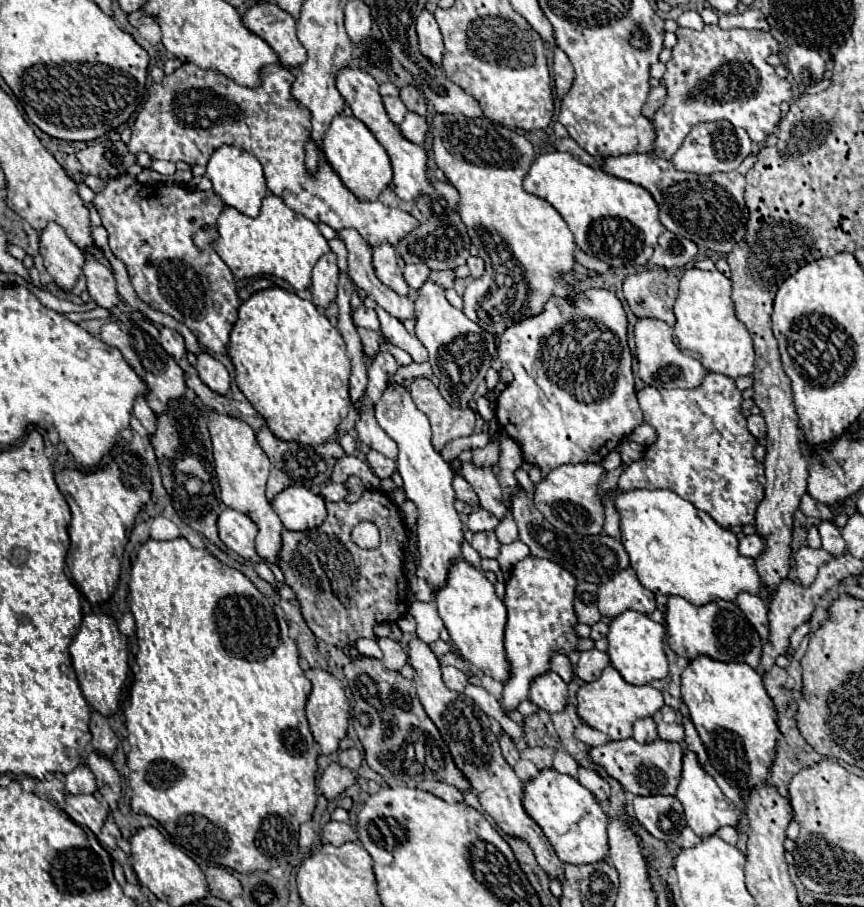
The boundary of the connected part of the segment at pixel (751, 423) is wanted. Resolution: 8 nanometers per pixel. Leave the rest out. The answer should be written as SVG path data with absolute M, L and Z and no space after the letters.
M758 414L758 416L748 416L748 430L754 438L758 440L764 440L766 438L766 422L764 418Z

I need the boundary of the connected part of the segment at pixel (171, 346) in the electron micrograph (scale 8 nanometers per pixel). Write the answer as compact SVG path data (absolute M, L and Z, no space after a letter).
M162 328L160 334L162 334L162 340L160 340L162 348L164 348L176 362L180 362L180 358L186 354L184 338L182 338L176 330L172 330L172 328Z

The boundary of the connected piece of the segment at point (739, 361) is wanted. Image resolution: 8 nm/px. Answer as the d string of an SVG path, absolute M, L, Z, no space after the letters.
M698 268L686 270L680 276L680 292L674 304L674 342L682 352L692 352L708 372L720 372L730 378L740 378L754 372L754 348L750 332L734 314L730 292L732 282L722 272L704 272Z

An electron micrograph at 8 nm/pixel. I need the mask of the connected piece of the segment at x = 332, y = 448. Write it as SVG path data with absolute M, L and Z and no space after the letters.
M266 426L256 436L258 436L260 446L264 448L264 452L270 458L270 478L268 478L268 486L266 486L268 500L272 500L276 494L280 494L282 490L286 490L290 486L312 488L316 484L320 484L320 486L328 484L334 462L340 456L344 456L342 446L334 440L330 440L326 444L318 444L318 446L308 446L308 444L300 444L300 442L286 442L286 440L278 440Z

